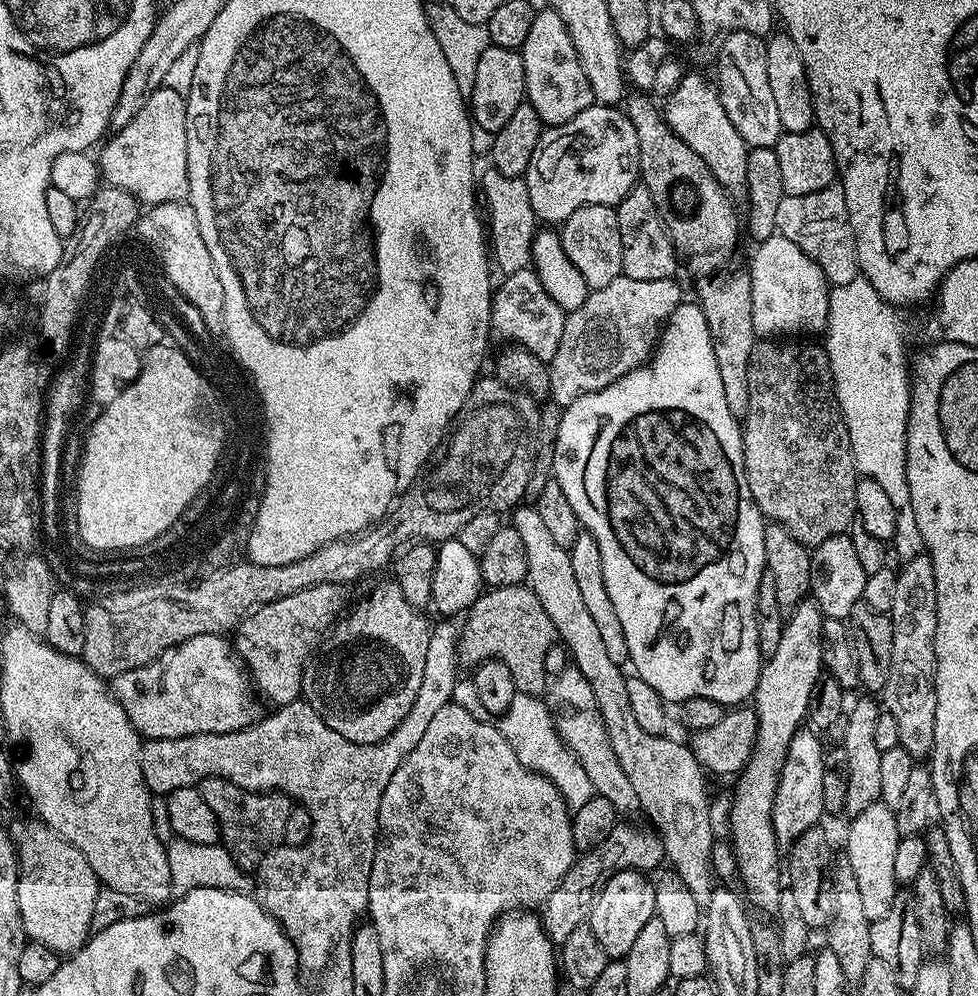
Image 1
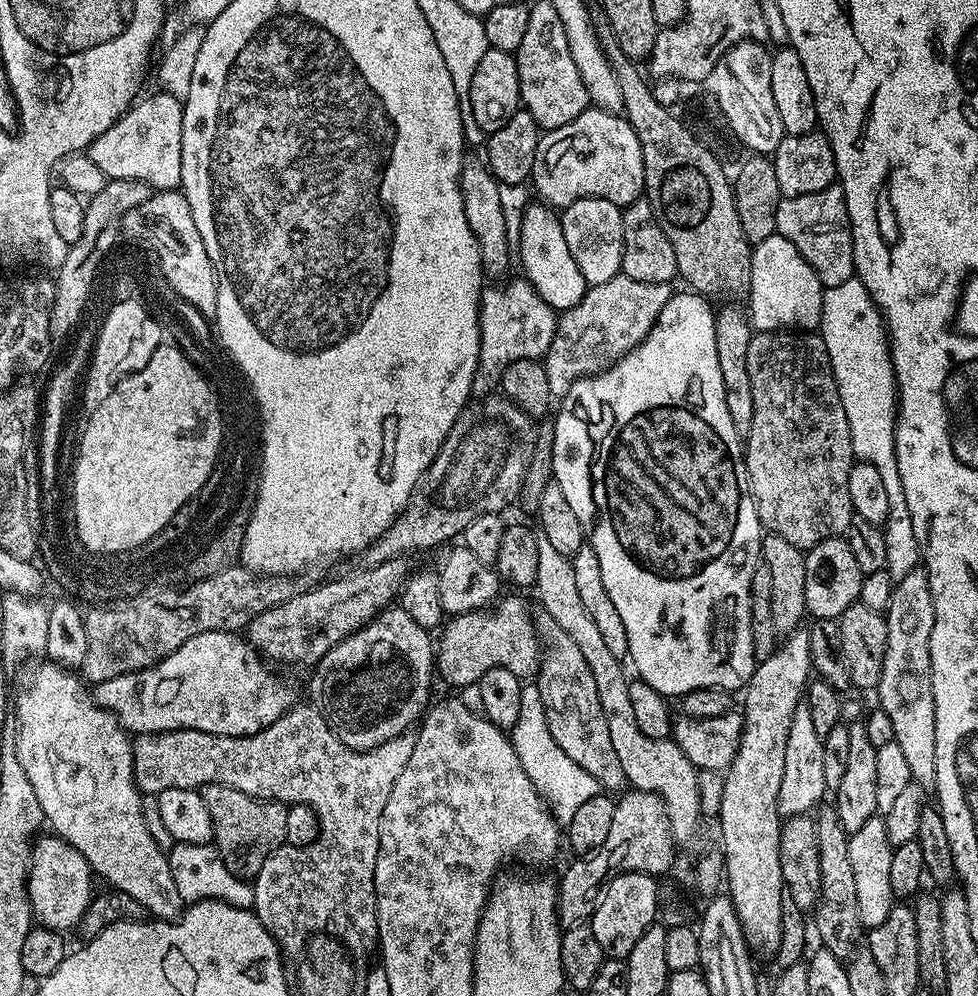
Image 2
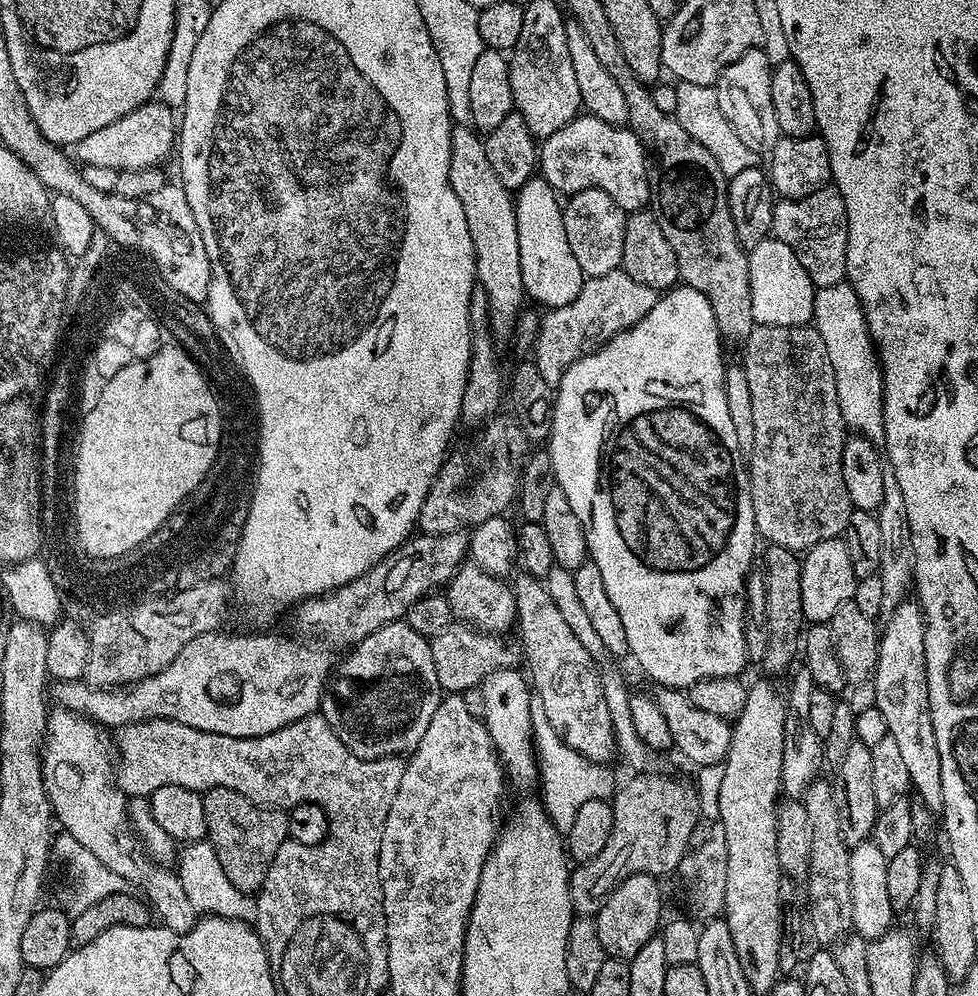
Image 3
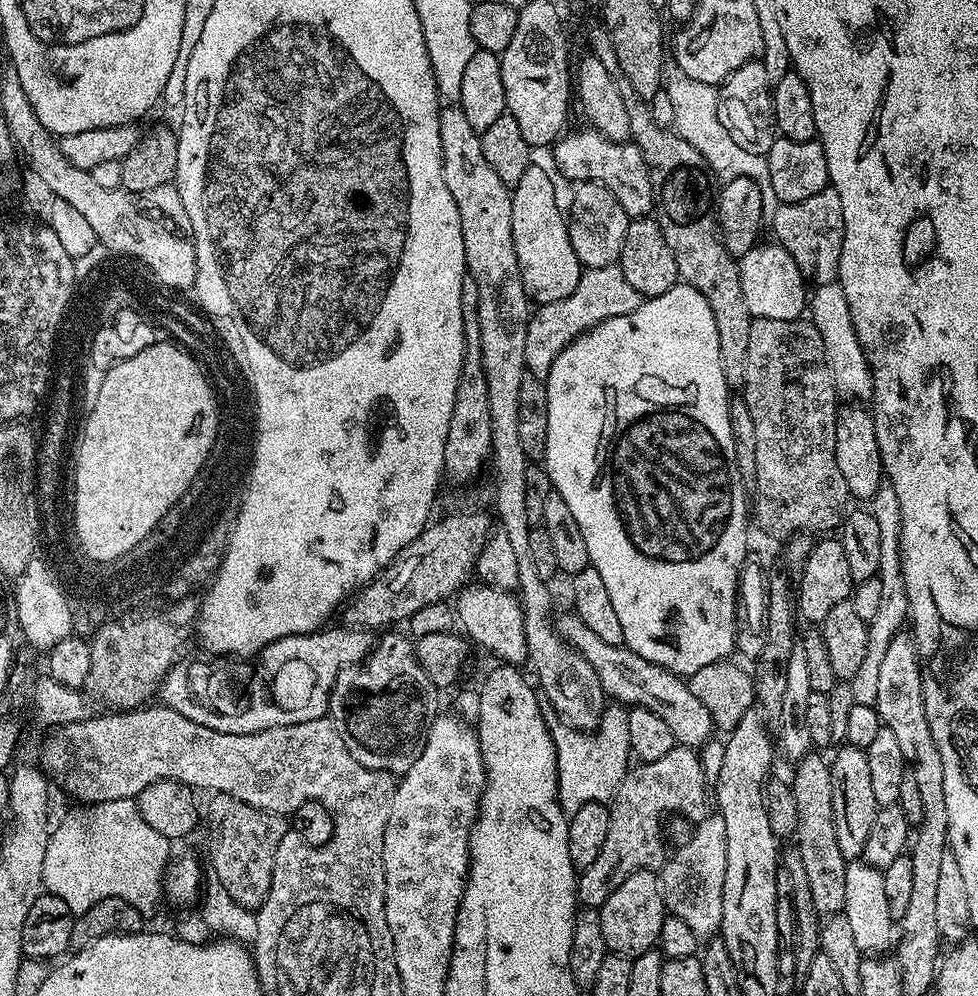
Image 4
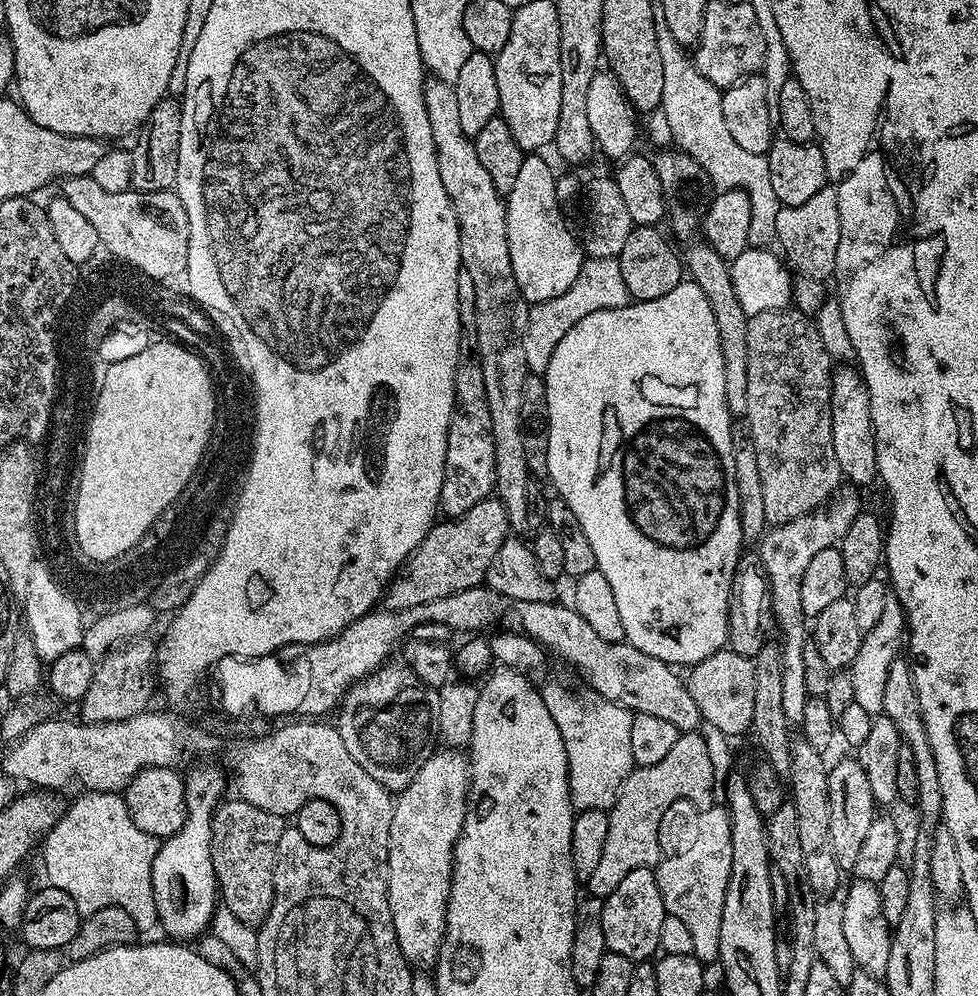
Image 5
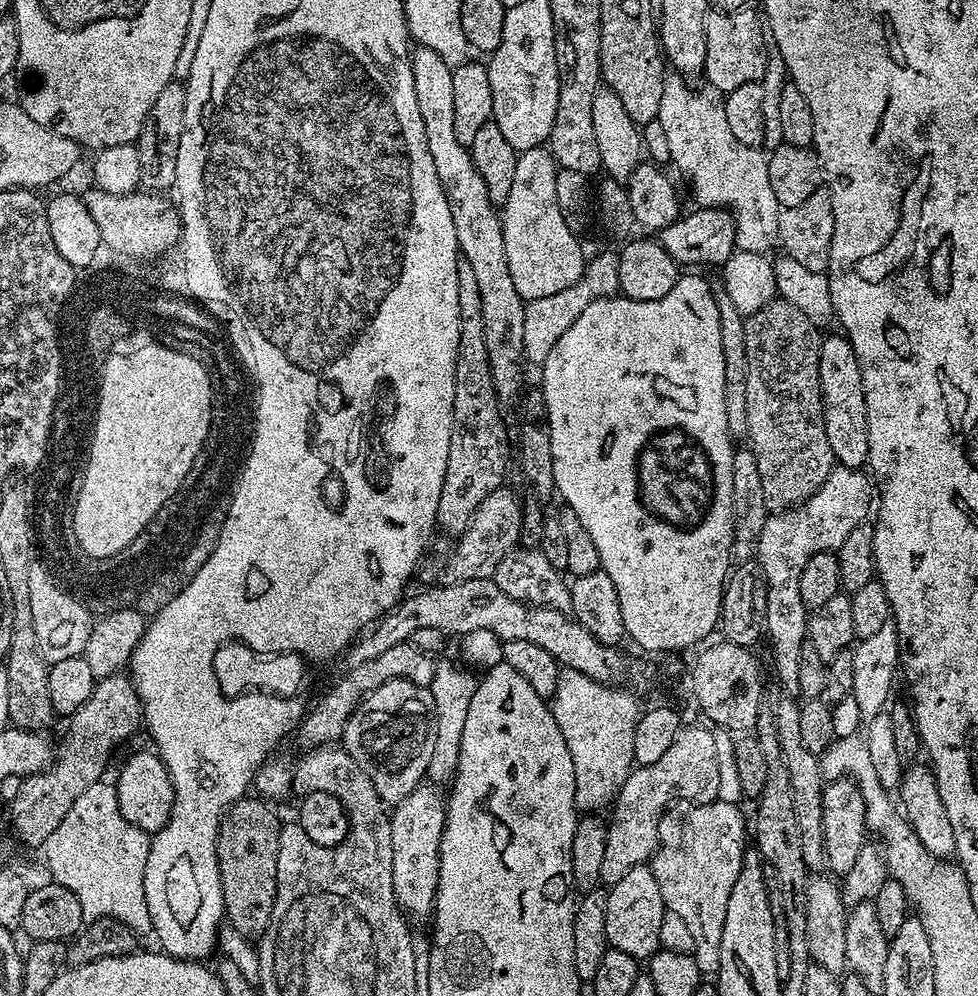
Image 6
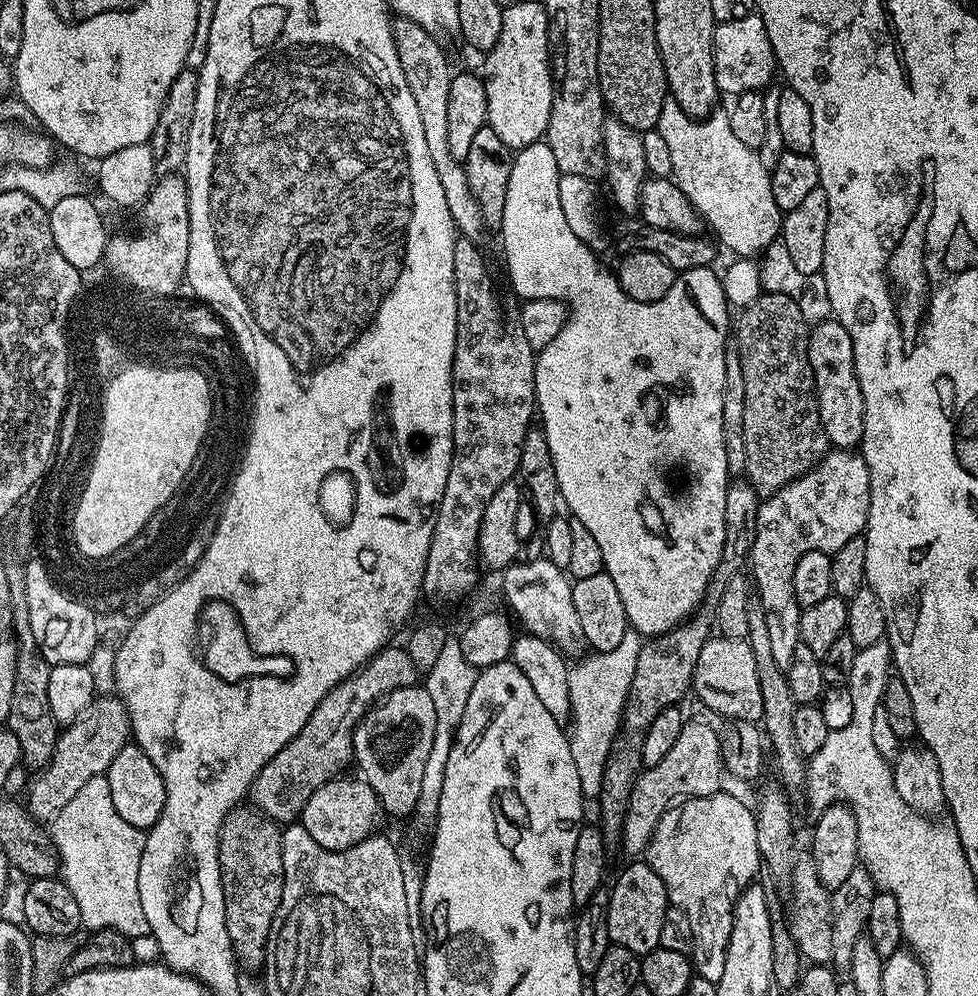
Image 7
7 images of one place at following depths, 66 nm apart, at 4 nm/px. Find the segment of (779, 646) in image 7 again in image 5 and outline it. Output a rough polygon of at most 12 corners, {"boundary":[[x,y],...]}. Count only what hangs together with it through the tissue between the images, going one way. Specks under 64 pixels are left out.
{"boundary":[[854,493],[769,527],[758,544],[780,631],[782,714],[809,698],[802,574],[862,511]]}

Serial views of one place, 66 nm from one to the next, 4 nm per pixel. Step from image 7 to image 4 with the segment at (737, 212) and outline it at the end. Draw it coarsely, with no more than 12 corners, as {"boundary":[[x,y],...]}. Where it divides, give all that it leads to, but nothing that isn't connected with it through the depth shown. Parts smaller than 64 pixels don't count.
{"boundary":[[672,66],[662,90],[672,128],[717,181],[750,178],[776,212],[767,156],[750,154],[718,119],[717,85]]}

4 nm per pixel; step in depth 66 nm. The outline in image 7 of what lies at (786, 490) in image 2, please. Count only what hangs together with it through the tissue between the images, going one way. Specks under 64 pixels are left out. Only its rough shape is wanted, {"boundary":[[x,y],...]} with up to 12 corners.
{"boundary":[[796,302],[739,309],[744,471],[761,497],[830,445]]}

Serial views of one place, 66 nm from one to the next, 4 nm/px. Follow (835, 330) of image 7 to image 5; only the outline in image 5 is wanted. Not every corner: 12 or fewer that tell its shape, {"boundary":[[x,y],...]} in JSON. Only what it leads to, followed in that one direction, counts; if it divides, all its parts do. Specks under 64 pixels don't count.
{"boundary":[[855,367],[831,375],[830,434],[840,475],[877,479],[870,394]]}

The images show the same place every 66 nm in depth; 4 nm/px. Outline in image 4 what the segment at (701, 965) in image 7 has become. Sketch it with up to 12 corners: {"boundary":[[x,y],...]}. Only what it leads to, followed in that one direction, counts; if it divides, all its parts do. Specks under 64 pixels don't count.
{"boundary":[[710,814],[659,869],[664,907],[698,938],[722,922],[726,822]]}

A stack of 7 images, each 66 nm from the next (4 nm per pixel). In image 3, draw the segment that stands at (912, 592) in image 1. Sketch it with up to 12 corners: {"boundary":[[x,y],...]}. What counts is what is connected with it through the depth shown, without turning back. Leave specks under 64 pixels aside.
{"boundary":[[920,602],[887,613],[875,707],[919,803],[943,813]]}

